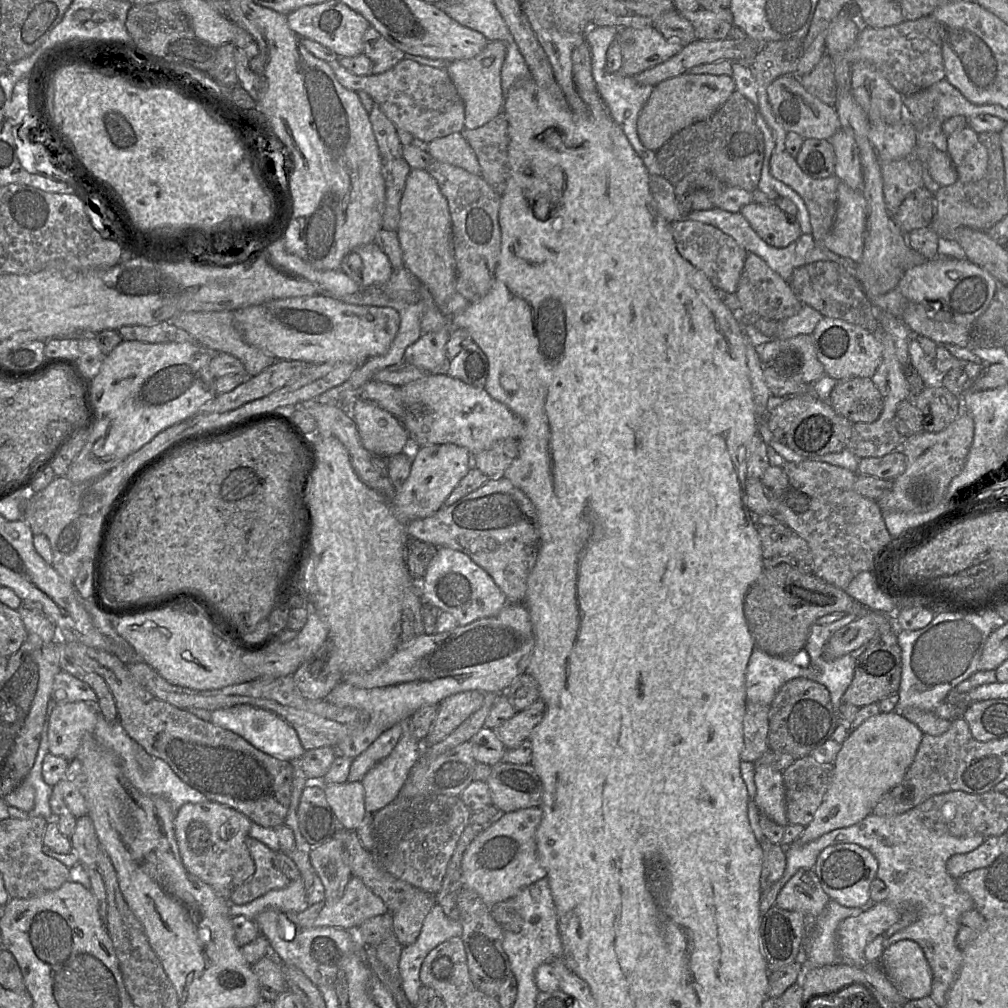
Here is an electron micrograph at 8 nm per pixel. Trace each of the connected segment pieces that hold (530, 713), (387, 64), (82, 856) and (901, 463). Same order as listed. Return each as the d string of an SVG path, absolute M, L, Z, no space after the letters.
M539 698L528 708L517 712L494 731L507 750L515 749L530 737L534 728L543 719L545 711L546 704Z
M370 26L363 36L363 54L372 62L371 74L382 74L402 59L405 53L389 43L376 29Z
M88 815L77 818L74 833L69 839L79 863L88 869L96 867L100 845L92 820Z
M901 450L877 458L862 458L858 463L858 474L874 476L883 480L894 480L906 468L906 457Z

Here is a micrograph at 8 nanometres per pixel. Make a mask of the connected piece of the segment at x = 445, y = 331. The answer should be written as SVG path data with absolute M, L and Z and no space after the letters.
M449 319L442 329L423 333L415 343L408 346L404 361L429 374L448 373L450 359L447 356L446 345L453 329Z

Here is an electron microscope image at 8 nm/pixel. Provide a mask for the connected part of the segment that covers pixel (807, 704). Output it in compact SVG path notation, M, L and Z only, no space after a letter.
M806 678L787 682L776 694L769 711L769 749L790 754L796 759L810 756L831 737L839 724L829 691L822 684Z

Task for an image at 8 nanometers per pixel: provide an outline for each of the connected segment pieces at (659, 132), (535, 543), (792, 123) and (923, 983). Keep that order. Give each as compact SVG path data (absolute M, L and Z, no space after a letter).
M684 73L667 79L654 87L637 119L637 133L642 144L657 152L680 130L710 118L735 91L735 82L729 75Z
M502 478L489 479L477 490L467 494L450 506L442 506L430 517L410 521L406 525L410 538L463 552L483 568L507 598L508 603L523 603L527 592L527 580L533 569L539 550L539 533L536 509L523 491L511 481Z
M794 74L782 75L767 89L768 100L776 121L788 132L795 132L803 139L829 140L841 129L839 117L833 106L808 93Z
M900 940L882 953L879 961L884 972L905 1000L929 996L932 971L921 947L911 940Z

